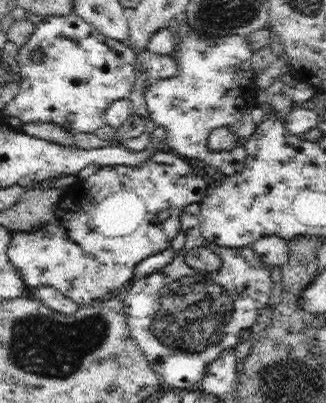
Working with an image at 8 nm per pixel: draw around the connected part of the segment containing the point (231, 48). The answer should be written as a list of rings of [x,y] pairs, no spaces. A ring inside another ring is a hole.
[[[183,16],[179,18],[180,54],[175,57],[179,67],[176,78],[161,79],[150,84],[146,94],[146,108],[150,119],[165,127],[167,139],[164,148],[188,158],[204,161],[222,171],[234,175],[246,161],[245,141],[257,128],[252,120],[252,109],[258,105],[257,87],[252,69],[252,48],[246,36],[226,37],[211,43],[199,37]],[[217,127],[227,127],[236,132],[238,143],[230,151],[212,151],[207,144],[209,133]]]

